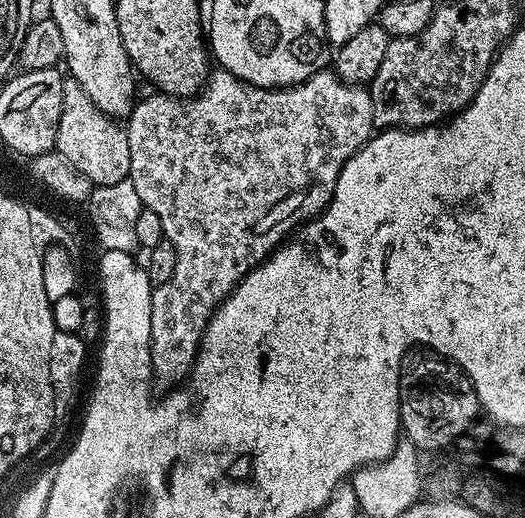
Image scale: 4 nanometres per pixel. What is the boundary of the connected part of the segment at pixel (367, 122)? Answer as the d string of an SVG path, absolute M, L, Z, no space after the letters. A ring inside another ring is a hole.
M212 68L207 74L207 81L194 97L171 97L168 93L152 92L152 97L140 96L131 107L131 116L126 118L125 128L129 135L129 180L137 187L137 195L144 209L154 211L161 218L164 238L170 239L177 250L177 267L173 270L173 279L169 283L154 286L151 291L151 372L154 380L163 387L175 387L190 374L195 357L199 353L199 344L207 329L209 319L215 313L215 308L226 299L266 257L271 256L284 241L288 240L300 227L308 221L314 221L322 213L323 208L331 201L331 196L337 183L337 175L341 175L341 167L360 147L371 140L376 132L373 123L373 99L370 88L362 85L350 85L342 81L334 71L317 71L308 81L299 85L289 85L282 89L262 89L248 81L237 79L228 69ZM211 272L219 272L219 281L207 281ZM194 273L199 273L203 281L187 281Z

